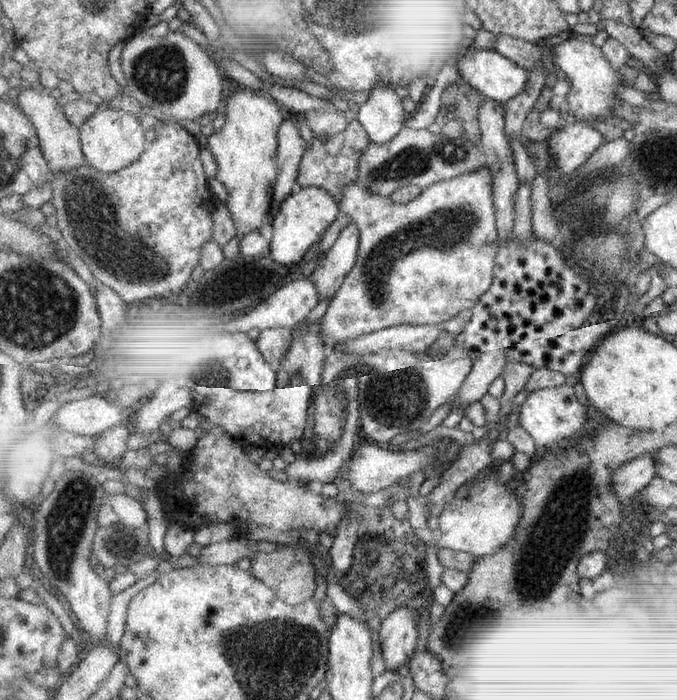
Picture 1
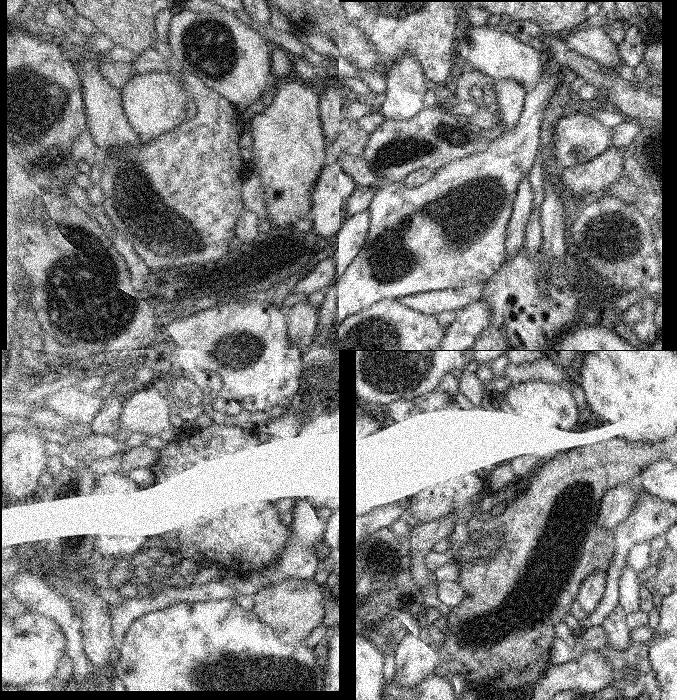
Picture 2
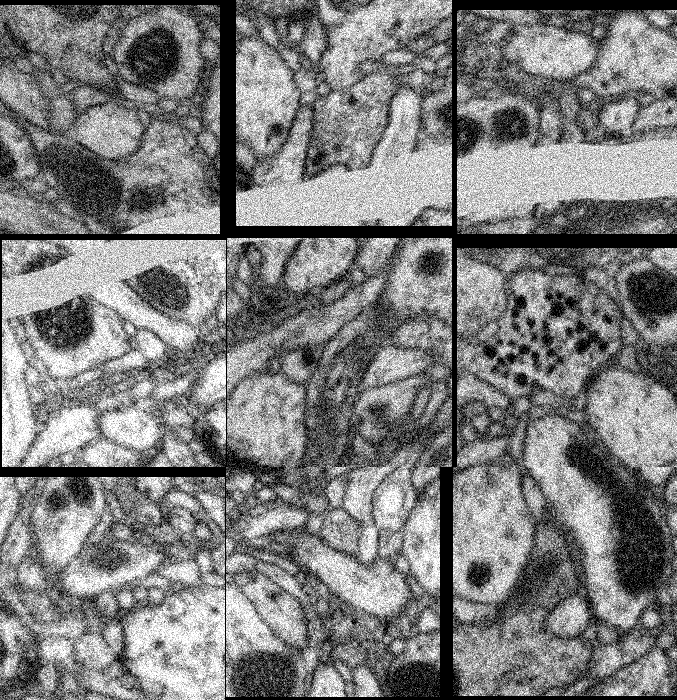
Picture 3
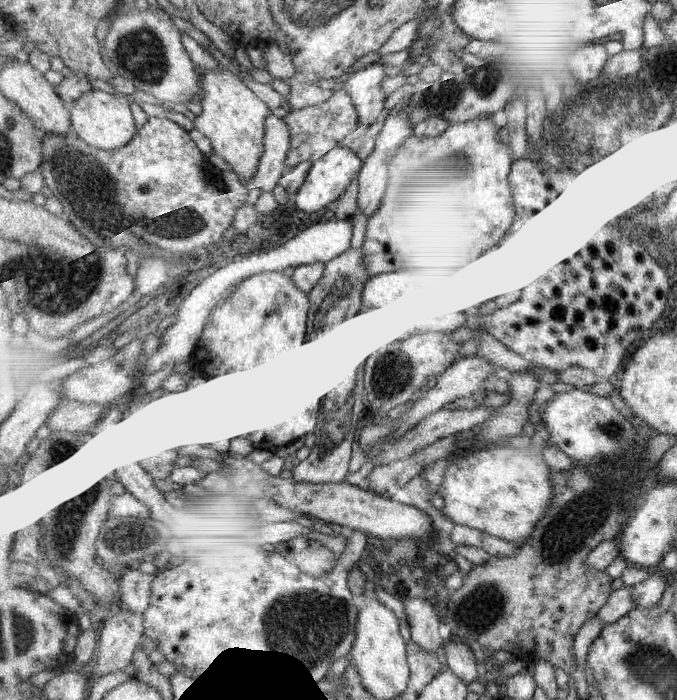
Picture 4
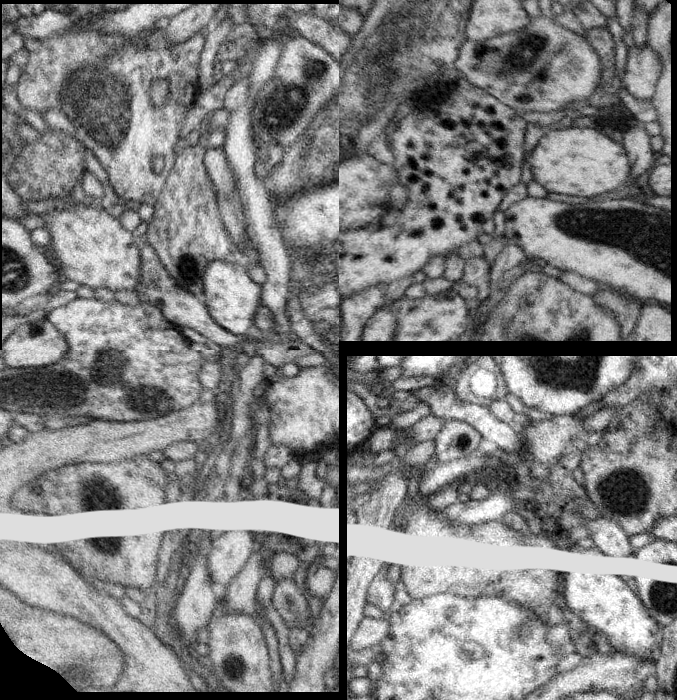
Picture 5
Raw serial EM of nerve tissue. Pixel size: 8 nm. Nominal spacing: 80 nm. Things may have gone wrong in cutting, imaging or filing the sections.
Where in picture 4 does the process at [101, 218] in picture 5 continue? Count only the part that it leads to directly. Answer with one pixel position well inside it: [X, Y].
[233, 123]

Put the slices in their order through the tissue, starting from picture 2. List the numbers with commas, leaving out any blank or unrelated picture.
2, 1, 4, 3, 5

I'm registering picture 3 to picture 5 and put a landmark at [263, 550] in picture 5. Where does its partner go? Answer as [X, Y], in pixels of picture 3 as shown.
[163, 454]

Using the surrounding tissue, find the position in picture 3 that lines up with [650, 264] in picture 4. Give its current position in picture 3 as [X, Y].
[605, 303]

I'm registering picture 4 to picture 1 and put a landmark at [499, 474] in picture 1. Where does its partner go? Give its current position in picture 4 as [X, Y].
[515, 460]

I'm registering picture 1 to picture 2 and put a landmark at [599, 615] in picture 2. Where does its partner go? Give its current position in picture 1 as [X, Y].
[601, 582]

